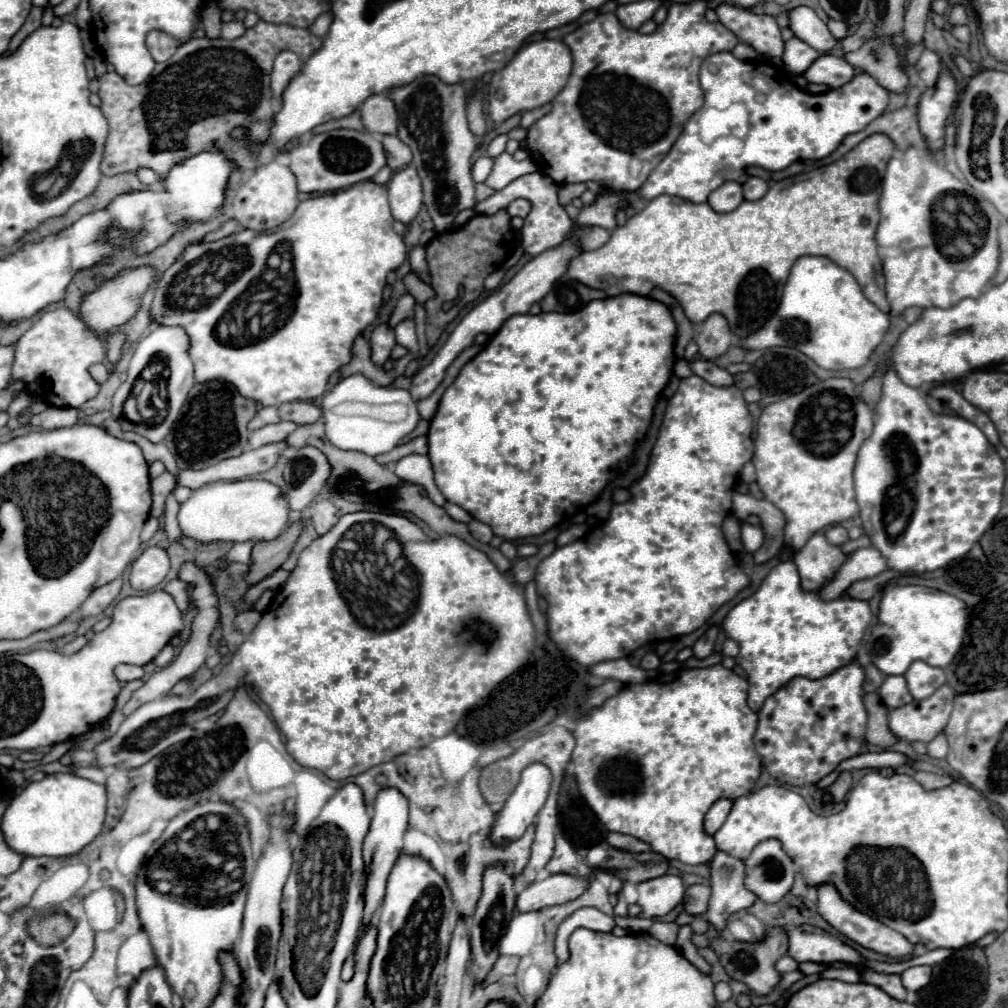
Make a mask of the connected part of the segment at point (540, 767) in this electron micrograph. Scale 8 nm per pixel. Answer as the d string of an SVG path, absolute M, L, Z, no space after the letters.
M530 763L520 777L518 787L508 797L492 825L492 841L506 843L522 837L542 809L552 783L552 773L544 763Z

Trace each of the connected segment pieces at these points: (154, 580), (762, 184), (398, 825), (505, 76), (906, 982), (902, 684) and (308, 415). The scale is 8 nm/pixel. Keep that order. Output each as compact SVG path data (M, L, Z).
M148 547L130 569L130 585L136 591L150 591L162 583L170 569L168 553L162 547Z
M750 177L742 185L742 189L744 189L744 199L746 201L756 201L756 199L764 197L764 193L768 191L768 183L764 179L760 179L760 177Z
M384 787L378 791L374 801L374 815L370 831L364 839L364 863L368 873L368 885L366 885L366 907L364 907L364 923L370 923L376 909L380 907L380 901L384 899L386 879L390 869L394 867L402 845L404 845L404 831L408 827L408 799L394 787Z
M542 39L524 45L516 57L500 71L496 71L488 83L488 115L494 123L502 123L508 117L542 107L550 103L556 93L566 85L572 71L572 53L564 41Z
M922 965L922 967L908 967L900 977L902 977L902 985L908 991L918 991L924 985L928 985L930 975L932 975L932 967Z
M886 677L878 693L880 693L882 701L890 709L902 707L902 705L906 705L906 703L912 701L912 695L910 695L910 691L906 687L906 679L904 677Z
M306 401L284 403L278 407L278 413L280 413L282 421L292 421L296 425L310 425L322 417L322 409L312 403L306 403Z

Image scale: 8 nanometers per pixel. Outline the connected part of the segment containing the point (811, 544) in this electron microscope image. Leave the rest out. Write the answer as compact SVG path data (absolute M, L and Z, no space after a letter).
M816 533L808 539L808 543L794 555L794 563L798 565L802 587L808 591L818 591L824 581L832 579L846 555L840 547L830 545L824 533Z

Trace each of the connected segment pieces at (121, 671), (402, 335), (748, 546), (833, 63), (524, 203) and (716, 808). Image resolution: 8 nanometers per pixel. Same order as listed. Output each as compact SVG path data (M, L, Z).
M118 665L118 667L114 669L114 675L116 675L118 681L128 683L128 681L134 681L134 679L144 677L144 669L138 667L138 665Z
M404 319L396 325L396 343L406 347L410 353L418 353L418 339L416 339L416 329L414 329L414 321L412 319Z
M742 523L740 531L742 531L742 545L744 545L744 549L748 553L754 553L762 545L762 541L764 541L762 527L754 527L750 523Z
M822 55L810 65L804 77L808 83L822 83L830 89L838 89L840 85L852 81L854 67L836 55Z
M516 199L516 201L512 201L508 207L508 213L514 217L514 215L520 215L520 217L526 217L528 213L530 213L530 209L532 209L532 203L528 201L528 199Z
M724 797L724 799L718 799L718 801L710 807L710 811L706 813L706 833L708 833L708 835L714 835L714 833L722 827L722 823L726 821L726 817L728 817L732 805L734 805L734 799L726 799L726 797Z

